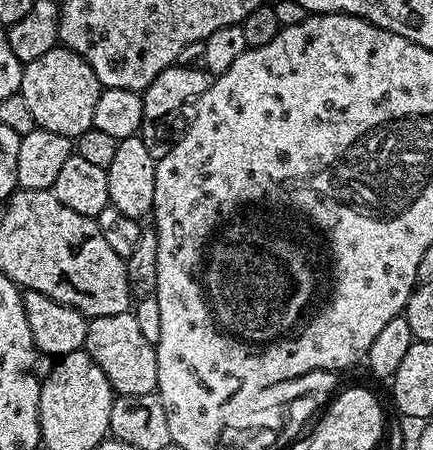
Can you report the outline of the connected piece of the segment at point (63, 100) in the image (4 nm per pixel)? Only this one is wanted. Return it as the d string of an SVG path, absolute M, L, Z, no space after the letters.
M61 45L54 47L44 57L25 64L22 69L20 94L32 113L35 124L43 131L76 137L94 125L96 101L103 93L96 73L84 57Z

